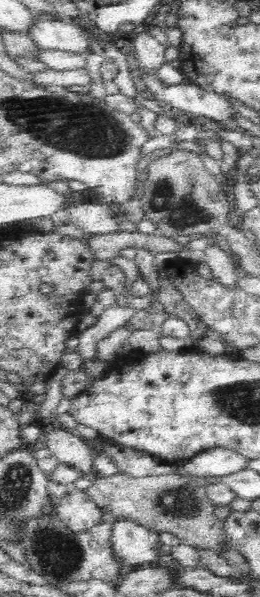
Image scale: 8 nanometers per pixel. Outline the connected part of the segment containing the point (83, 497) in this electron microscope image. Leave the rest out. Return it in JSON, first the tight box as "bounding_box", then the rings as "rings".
{"bounding_box":[55,487,104,531],"rings":[[[70,487],[65,496],[55,499],[56,513],[71,531],[86,531],[97,523],[103,523],[104,510],[95,504],[87,490],[78,490]]]}

